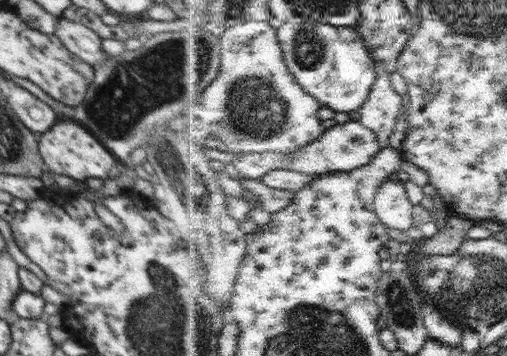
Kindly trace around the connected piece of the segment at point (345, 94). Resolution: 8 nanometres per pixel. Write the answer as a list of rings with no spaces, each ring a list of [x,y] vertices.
[[[296,20],[285,23],[279,33],[292,73],[305,90],[320,99],[323,107],[348,114],[364,109],[376,85],[377,60],[355,26]]]

